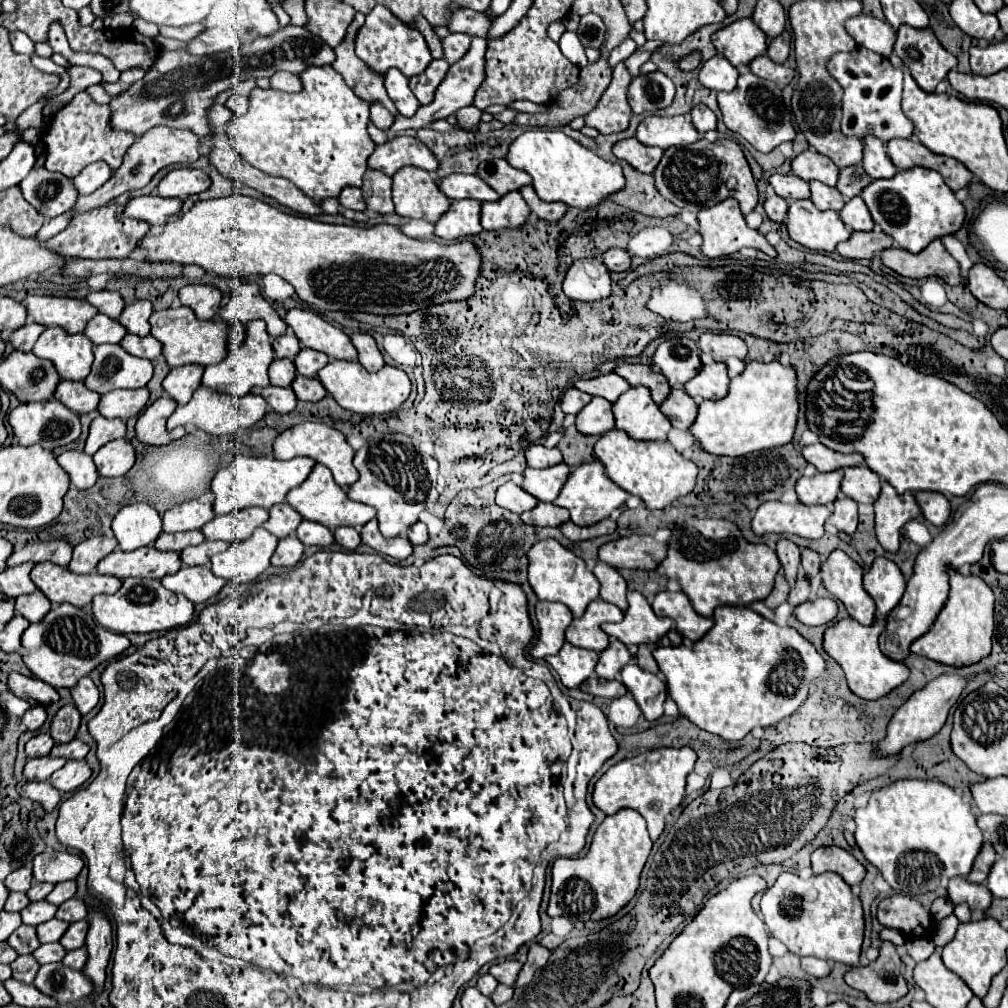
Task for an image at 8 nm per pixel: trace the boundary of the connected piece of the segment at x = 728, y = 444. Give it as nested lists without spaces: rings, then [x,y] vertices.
[[[747,362],[747,368],[731,378],[729,394],[721,400],[705,400],[699,404],[697,420],[691,434],[711,454],[717,456],[745,456],[749,452],[783,446],[791,442],[799,414],[797,372],[789,364],[773,362]]]

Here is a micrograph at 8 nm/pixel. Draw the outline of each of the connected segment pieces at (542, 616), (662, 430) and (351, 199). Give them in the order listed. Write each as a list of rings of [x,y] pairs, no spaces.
[[[539,602],[535,606],[539,620],[539,636],[531,648],[533,658],[545,658],[557,654],[565,644],[565,630],[573,620],[573,614],[565,604],[559,602]]]
[[[635,386],[621,394],[619,400],[613,404],[613,414],[615,426],[619,430],[625,430],[635,440],[667,440],[667,432],[671,430],[669,418],[661,414],[659,406],[653,402],[653,398],[649,398],[649,390],[645,390],[645,386]]]
[[[345,186],[345,190],[341,190],[341,194],[337,196],[339,204],[343,208],[351,208],[351,210],[365,210],[365,200],[361,196],[359,188],[353,186]]]

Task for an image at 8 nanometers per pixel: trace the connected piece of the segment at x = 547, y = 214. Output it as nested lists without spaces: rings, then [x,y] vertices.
[[[523,186],[521,190],[521,196],[525,198],[525,202],[527,202],[527,206],[531,208],[531,212],[535,212],[539,218],[543,218],[543,220],[549,220],[549,222],[553,222],[553,220],[559,220],[565,212],[567,212],[567,206],[563,204],[563,202],[543,202],[537,194],[535,194],[535,190],[533,190],[533,186]]]

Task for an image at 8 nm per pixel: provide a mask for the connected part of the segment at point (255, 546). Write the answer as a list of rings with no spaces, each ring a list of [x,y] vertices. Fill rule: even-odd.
[[[257,528],[247,540],[233,542],[225,552],[213,555],[209,562],[211,572],[227,582],[253,582],[269,568],[277,542],[279,540],[265,528]]]

